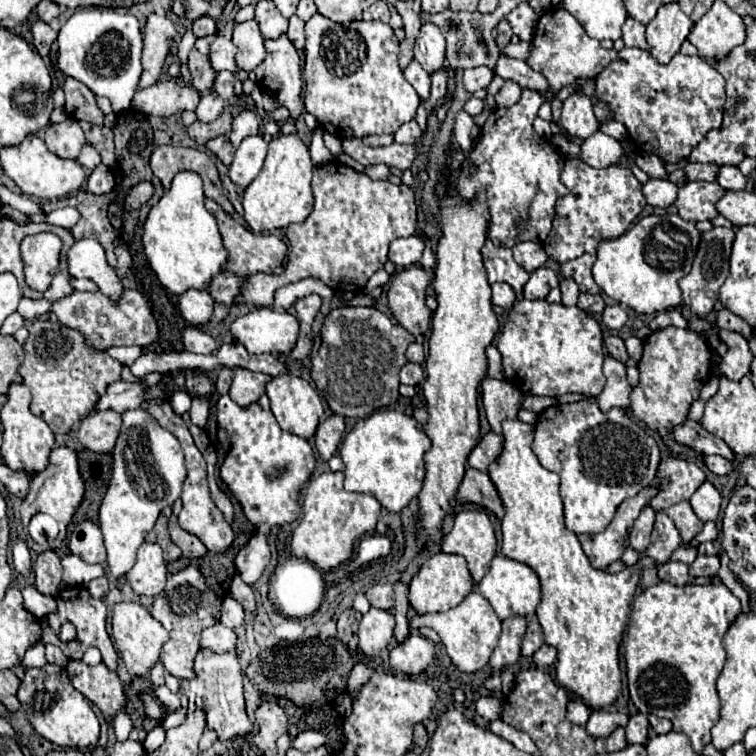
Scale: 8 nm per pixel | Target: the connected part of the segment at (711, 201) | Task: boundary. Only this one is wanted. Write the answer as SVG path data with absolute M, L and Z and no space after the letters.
M687 182L679 188L675 206L679 216L685 220L713 220L719 214L715 202L723 194L725 190L717 182Z

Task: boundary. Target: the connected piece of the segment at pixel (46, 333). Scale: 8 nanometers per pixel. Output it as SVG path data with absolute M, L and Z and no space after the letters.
M35 320L29 326L29 338L23 346L25 360L19 366L23 384L31 388L31 412L43 418L53 432L67 434L71 426L83 420L99 396L107 390L109 384L121 380L123 364L113 360L105 352L89 352L85 340L79 332L61 326L59 322Z

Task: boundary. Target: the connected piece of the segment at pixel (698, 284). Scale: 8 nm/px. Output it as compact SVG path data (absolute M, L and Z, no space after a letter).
M715 226L713 230L703 232L701 244L699 244L699 250L697 250L697 256L693 262L693 270L685 278L679 280L683 304L697 318L707 318L715 310L715 304L719 302L719 288L725 282L727 272L729 272L729 252L731 252L733 236L735 236L733 228L717 228Z

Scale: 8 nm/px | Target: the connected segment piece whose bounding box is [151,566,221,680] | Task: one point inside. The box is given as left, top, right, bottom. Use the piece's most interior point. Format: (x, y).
(187, 605)

